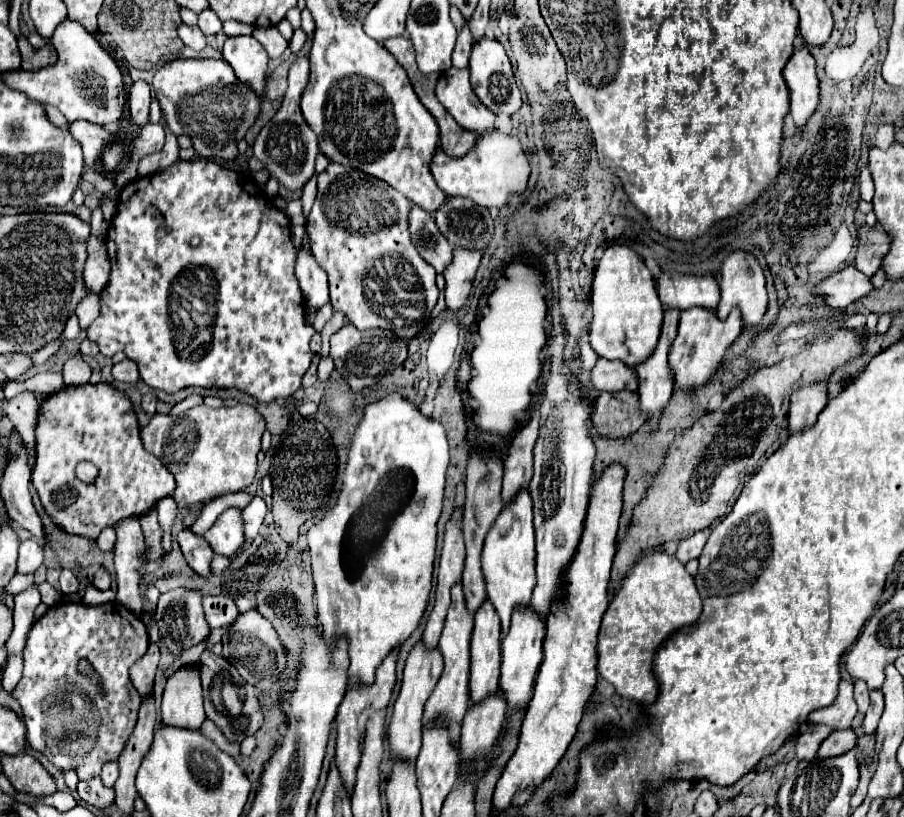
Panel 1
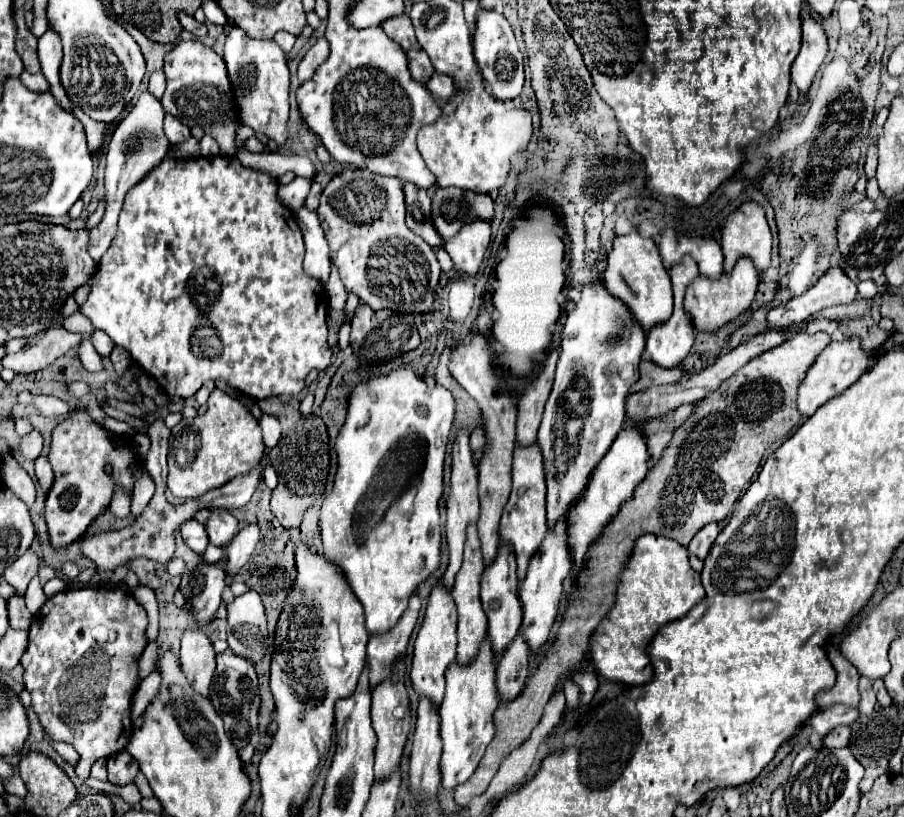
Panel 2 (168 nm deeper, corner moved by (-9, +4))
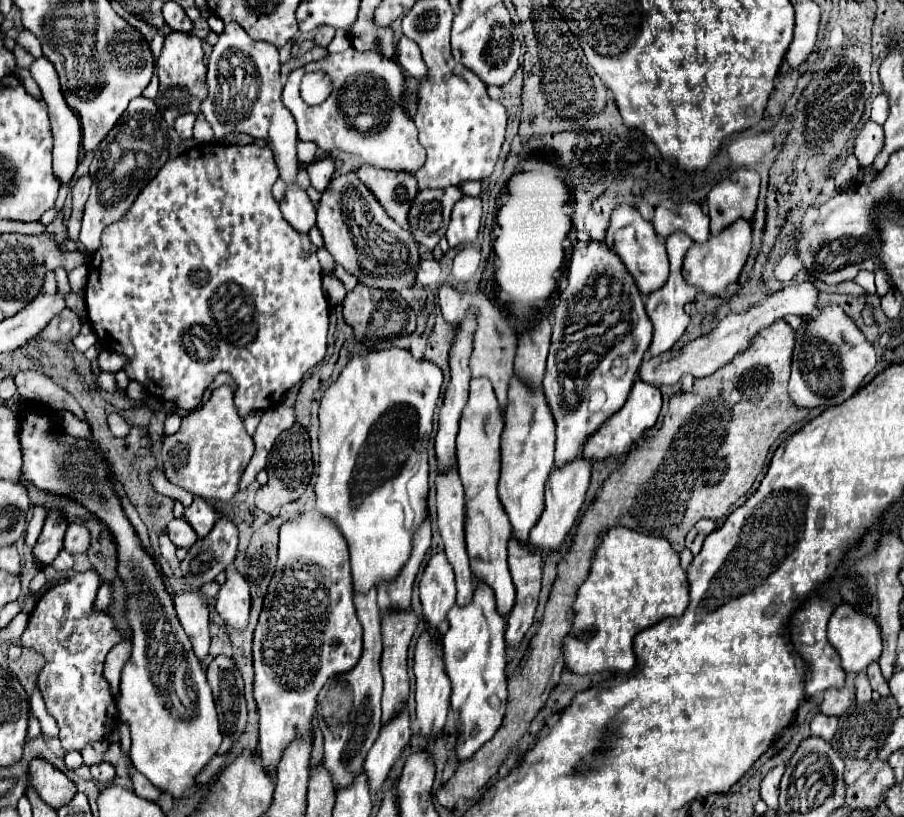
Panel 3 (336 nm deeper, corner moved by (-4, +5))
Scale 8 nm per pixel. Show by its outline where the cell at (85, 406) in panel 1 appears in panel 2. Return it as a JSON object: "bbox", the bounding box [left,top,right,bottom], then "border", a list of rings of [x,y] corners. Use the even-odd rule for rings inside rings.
{"bbox":[46,409,142,547],"border":[[[86,409],[72,411],[70,417],[52,431],[48,459],[54,471],[54,483],[46,497],[46,523],[54,547],[66,547],[78,541],[88,525],[110,507],[118,487],[128,495],[132,493],[132,485],[136,483],[134,473],[142,471],[132,441],[98,425]],[[104,465],[110,465],[112,473],[104,473]]]}

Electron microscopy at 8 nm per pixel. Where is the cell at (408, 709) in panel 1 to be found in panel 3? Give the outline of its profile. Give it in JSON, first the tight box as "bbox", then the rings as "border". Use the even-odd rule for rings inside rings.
{"bbox":[419,550,455,624],"border":[[[443,550],[435,552],[419,580],[423,616],[429,624],[447,618],[447,610],[455,604],[455,576]]]}

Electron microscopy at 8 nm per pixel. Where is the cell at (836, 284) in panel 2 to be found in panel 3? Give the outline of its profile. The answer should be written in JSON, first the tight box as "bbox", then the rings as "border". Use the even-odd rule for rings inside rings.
{"bbox":[639,282,817,386],"border":[[[805,282],[805,284],[797,284],[797,286],[787,286],[787,288],[771,294],[771,296],[767,296],[763,302],[753,304],[745,312],[727,314],[717,324],[717,328],[713,328],[709,334],[703,334],[697,340],[689,342],[681,350],[671,350],[671,352],[665,352],[663,356],[655,356],[655,358],[645,360],[641,364],[641,368],[639,368],[639,378],[645,380],[645,382],[663,386],[663,384],[675,384],[675,382],[679,382],[679,378],[683,374],[689,374],[693,378],[703,378],[707,374],[713,374],[719,366],[727,364],[729,360],[733,360],[733,356],[741,354],[749,346],[749,340],[761,328],[769,326],[773,320],[779,320],[779,318],[783,318],[787,314],[811,316],[811,312],[815,310],[815,306],[817,306],[817,288],[813,284]]]}

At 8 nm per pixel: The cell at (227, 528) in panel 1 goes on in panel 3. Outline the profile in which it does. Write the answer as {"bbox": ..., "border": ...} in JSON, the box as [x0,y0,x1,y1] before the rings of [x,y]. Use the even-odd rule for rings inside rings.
{"bbox":[183,496,217,538],"border":[[[195,496],[193,504],[183,510],[183,518],[191,524],[191,528],[197,532],[197,536],[203,538],[203,536],[207,536],[207,532],[211,532],[211,526],[215,524],[217,514],[203,498]]]}

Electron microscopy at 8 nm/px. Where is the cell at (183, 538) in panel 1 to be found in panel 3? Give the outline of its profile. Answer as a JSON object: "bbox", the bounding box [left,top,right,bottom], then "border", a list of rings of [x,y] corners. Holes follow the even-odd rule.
{"bbox":[167,518,197,548],"border":[[[173,518],[167,524],[167,536],[177,548],[191,548],[191,544],[197,542],[195,530],[187,524],[187,520],[181,520],[181,518]]]}

